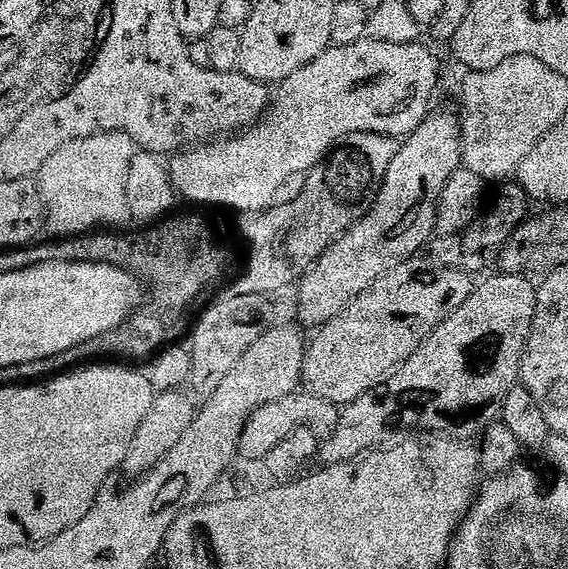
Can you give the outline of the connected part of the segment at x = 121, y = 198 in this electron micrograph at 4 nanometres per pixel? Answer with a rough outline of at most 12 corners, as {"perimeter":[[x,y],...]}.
{"perimeter":[[120,131],[69,141],[37,186],[51,237],[128,218]]}

